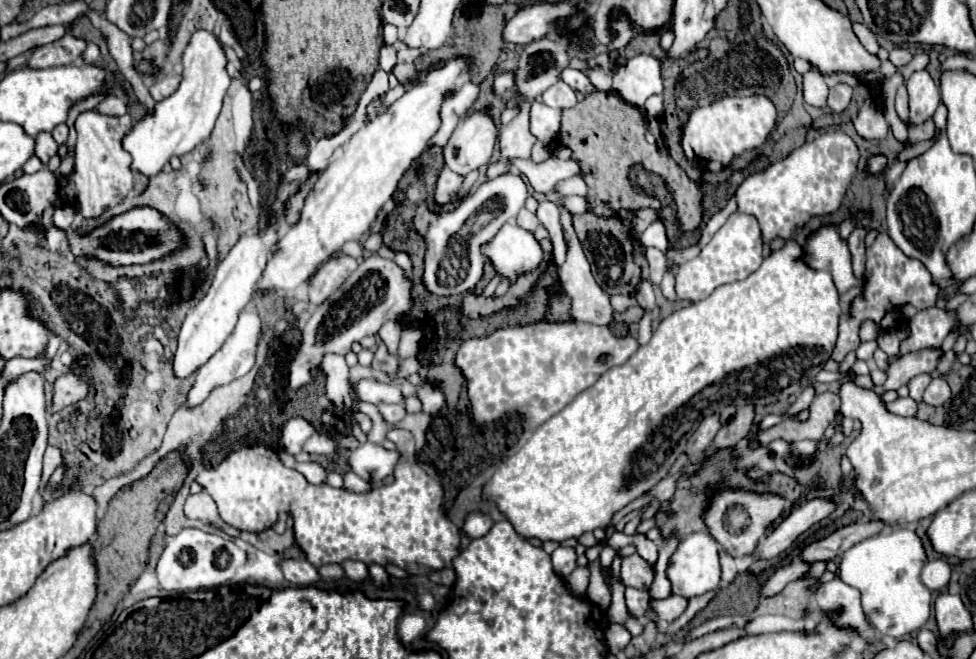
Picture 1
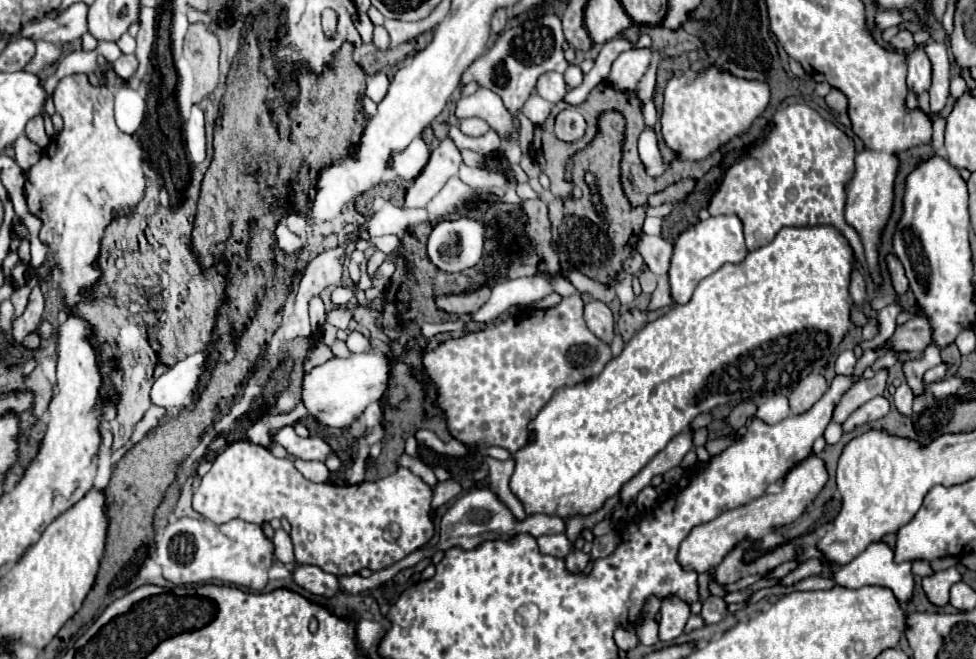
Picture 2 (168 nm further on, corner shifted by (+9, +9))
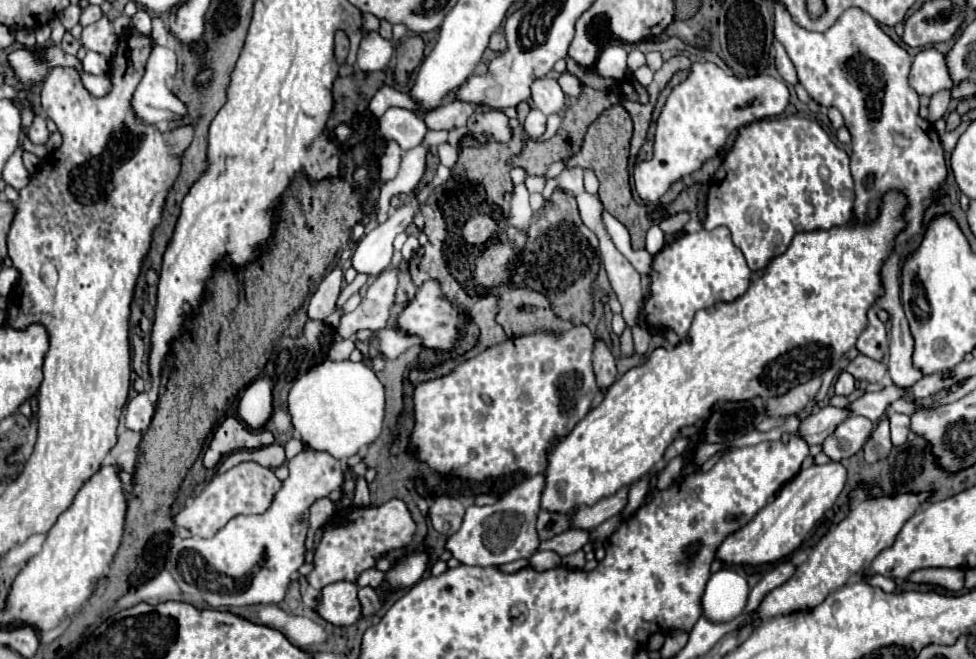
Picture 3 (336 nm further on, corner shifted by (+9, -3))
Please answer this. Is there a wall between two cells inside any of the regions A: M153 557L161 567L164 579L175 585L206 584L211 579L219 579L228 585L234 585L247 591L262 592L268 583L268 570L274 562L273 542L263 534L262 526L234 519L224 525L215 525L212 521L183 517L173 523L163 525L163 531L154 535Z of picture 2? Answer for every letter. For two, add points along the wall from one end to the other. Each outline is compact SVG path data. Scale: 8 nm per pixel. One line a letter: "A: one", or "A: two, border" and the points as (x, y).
A: one

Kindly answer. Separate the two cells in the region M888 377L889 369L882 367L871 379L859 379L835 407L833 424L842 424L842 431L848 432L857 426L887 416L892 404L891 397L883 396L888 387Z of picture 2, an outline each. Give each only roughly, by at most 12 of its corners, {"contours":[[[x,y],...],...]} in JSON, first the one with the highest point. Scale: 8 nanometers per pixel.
{"contours":[[[889,369],[861,378],[837,404],[833,424],[843,424],[867,401],[883,395]],[[875,397],[847,418],[843,432],[889,414],[891,397]]]}

